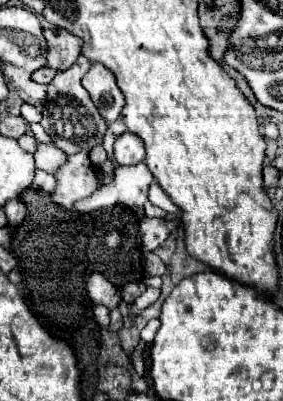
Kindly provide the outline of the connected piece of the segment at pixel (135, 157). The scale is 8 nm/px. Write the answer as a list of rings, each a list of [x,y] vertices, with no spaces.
[[[124,132],[122,136],[116,138],[114,158],[116,158],[116,164],[138,164],[138,162],[142,162],[144,160],[144,142],[136,134]]]

